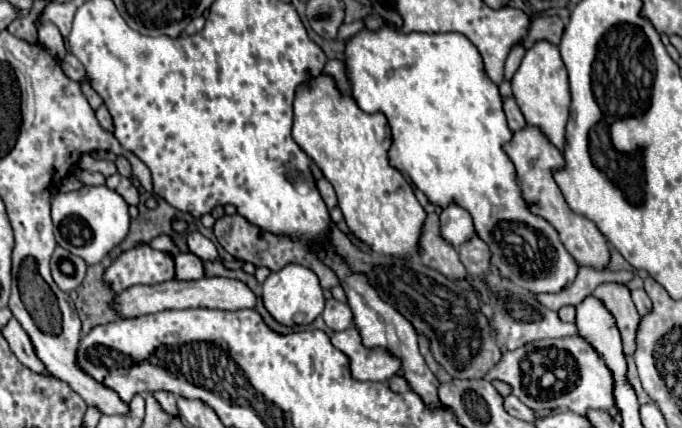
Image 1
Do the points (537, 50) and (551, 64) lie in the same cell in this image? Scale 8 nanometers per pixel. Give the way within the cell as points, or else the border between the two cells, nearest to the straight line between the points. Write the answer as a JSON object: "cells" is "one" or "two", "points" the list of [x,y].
{"cells":"one","points":[[548,57]]}

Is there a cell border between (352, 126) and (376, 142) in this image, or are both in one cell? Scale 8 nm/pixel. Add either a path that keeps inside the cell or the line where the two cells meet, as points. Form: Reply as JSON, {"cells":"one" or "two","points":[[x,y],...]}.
{"cells":"one","points":[[370,134],[375,142]]}

